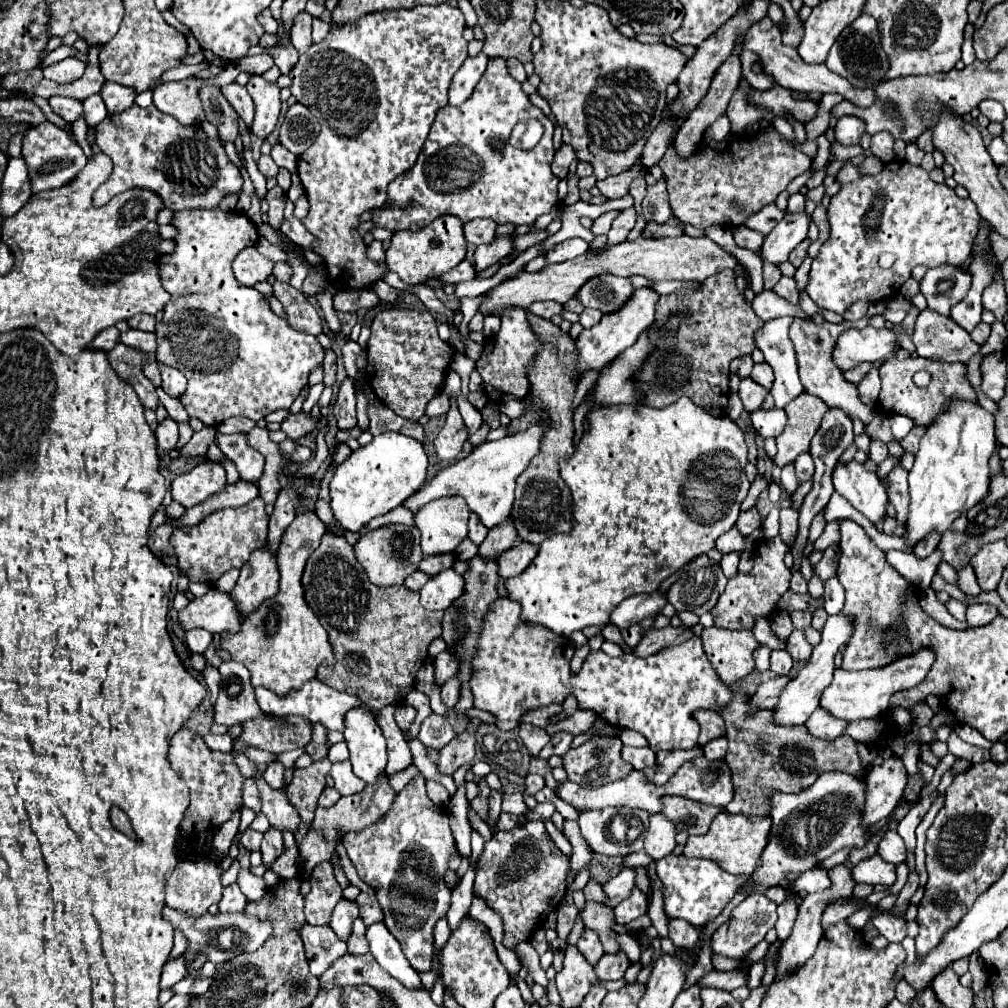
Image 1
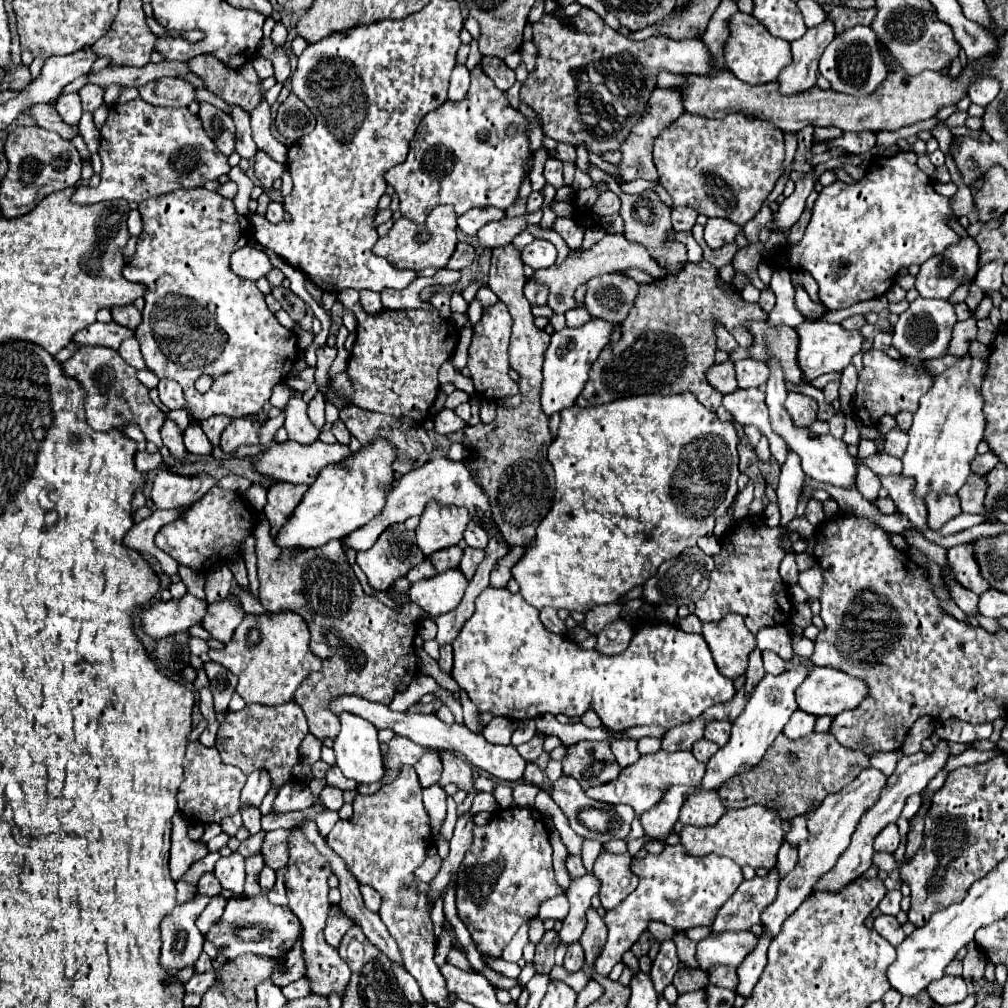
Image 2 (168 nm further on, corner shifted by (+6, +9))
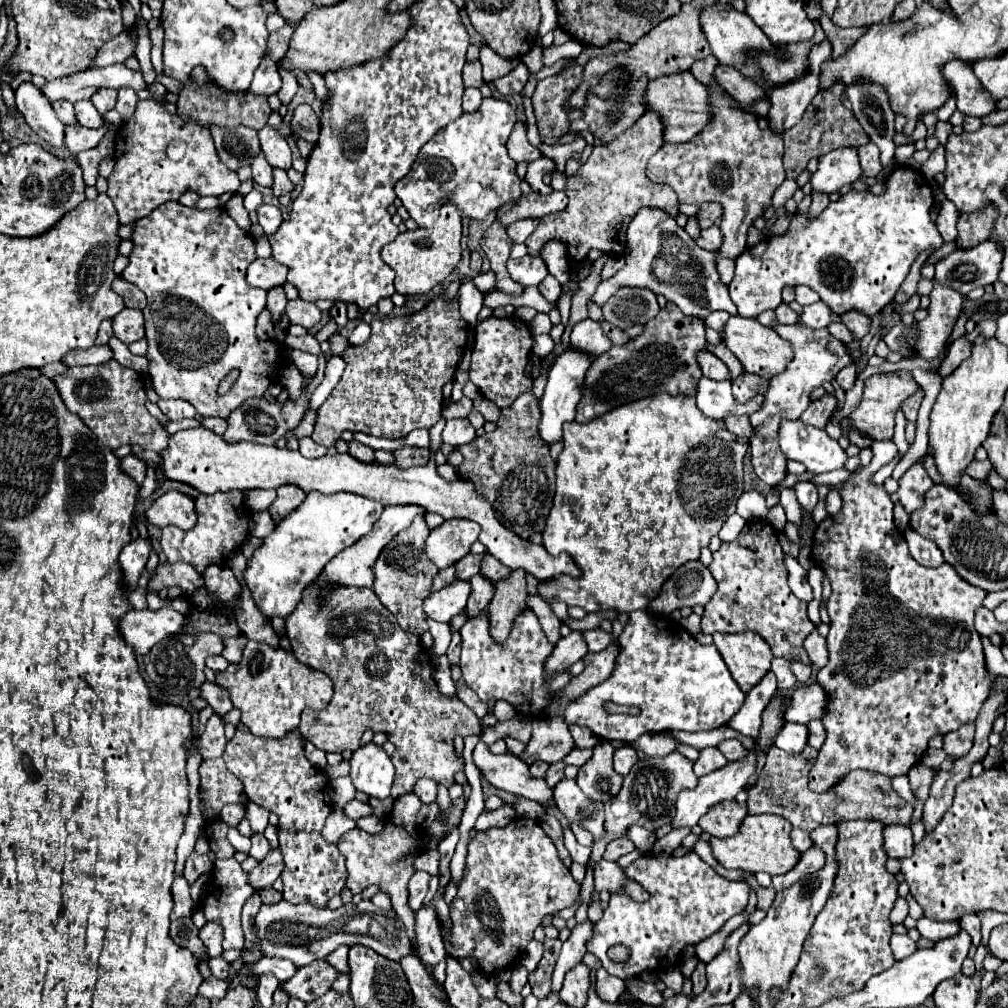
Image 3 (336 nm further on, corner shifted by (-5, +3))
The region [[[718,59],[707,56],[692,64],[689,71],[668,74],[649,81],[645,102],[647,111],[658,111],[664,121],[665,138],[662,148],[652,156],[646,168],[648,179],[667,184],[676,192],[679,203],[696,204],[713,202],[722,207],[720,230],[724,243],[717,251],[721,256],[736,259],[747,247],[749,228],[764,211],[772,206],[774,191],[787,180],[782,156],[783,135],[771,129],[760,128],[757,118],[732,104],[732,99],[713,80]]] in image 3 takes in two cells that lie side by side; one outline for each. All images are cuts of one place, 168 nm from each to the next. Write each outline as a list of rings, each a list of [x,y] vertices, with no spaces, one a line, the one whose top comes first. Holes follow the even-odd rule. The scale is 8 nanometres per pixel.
[[[707,56],[698,60],[690,67],[690,73],[696,80],[710,87],[711,105],[714,118],[706,128],[695,134],[692,140],[684,143],[664,142],[662,148],[652,156],[646,168],[648,179],[657,183],[667,184],[676,192],[679,203],[696,204],[713,202],[722,207],[720,230],[724,235],[724,243],[717,251],[721,256],[736,259],[747,247],[747,234],[749,228],[757,218],[763,216],[764,211],[772,206],[774,191],[787,180],[784,171],[782,156],[784,154],[783,135],[771,129],[771,127],[760,128],[757,118],[747,113],[740,107],[732,104],[732,99],[725,93],[721,86],[717,86],[713,80],[714,69],[717,67],[718,59]]]
[[[690,71],[668,74],[649,81],[645,96],[647,111],[658,111],[664,121],[664,142],[684,143],[702,132],[714,118],[710,87],[696,80]]]

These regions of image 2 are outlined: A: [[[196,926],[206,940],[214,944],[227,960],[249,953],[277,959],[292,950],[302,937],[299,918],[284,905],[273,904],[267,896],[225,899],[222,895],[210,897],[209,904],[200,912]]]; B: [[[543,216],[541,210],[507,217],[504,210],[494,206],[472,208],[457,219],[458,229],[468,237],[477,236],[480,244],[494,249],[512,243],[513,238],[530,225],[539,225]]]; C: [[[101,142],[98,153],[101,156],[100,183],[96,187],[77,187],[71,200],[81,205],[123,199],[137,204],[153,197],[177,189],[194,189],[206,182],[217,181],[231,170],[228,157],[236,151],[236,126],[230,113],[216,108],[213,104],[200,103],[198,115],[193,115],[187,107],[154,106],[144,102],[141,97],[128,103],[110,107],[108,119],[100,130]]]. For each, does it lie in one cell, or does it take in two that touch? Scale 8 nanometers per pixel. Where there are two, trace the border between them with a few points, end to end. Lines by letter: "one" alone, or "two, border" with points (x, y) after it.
A: two, border (227, 900), (218, 921), (208, 931), (206, 936)
B: two, border (505, 216), (485, 223), (477, 231), (476, 235)
C: two, border (198, 115), (197, 117), (201, 122), (202, 128), (218, 151), (228, 156)

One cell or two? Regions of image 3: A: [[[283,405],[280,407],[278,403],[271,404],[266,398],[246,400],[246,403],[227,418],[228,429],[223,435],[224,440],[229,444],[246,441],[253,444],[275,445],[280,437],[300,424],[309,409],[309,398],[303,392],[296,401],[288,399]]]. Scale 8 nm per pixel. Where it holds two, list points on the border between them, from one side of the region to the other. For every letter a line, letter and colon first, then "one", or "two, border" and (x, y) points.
A: one

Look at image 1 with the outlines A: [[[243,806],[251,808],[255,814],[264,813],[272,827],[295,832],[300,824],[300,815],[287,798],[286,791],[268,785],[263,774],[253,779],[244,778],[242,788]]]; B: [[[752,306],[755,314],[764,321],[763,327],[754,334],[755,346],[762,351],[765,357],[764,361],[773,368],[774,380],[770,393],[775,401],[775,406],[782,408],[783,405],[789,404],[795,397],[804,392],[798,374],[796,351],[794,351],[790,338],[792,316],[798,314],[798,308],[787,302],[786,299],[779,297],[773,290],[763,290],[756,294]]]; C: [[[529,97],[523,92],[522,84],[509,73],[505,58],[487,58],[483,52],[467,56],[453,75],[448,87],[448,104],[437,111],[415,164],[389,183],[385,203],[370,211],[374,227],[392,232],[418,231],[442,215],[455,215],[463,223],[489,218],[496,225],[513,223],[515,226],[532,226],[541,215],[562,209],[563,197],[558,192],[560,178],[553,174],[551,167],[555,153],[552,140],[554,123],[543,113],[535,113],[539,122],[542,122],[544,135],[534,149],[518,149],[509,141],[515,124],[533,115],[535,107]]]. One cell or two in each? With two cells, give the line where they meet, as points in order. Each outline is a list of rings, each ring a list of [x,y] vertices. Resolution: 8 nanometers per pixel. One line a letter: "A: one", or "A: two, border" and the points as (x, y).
A: two, border (253, 779), (259, 793), (260, 811)
B: two, border (791, 317), (788, 315), (778, 316), (764, 322)
C: two, border (489, 58), (482, 75), (470, 95), (459, 104), (448, 104)

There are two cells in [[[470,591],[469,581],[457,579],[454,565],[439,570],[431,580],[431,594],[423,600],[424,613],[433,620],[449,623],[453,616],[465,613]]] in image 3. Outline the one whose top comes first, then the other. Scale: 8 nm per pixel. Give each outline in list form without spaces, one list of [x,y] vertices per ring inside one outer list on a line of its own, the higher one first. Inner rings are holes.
[[[454,565],[446,569],[439,570],[433,580],[431,580],[430,593],[455,583],[455,580],[457,580],[457,576],[455,574]]]
[[[457,579],[423,600],[424,613],[433,620],[449,623],[453,616],[465,613],[470,591],[469,581]]]

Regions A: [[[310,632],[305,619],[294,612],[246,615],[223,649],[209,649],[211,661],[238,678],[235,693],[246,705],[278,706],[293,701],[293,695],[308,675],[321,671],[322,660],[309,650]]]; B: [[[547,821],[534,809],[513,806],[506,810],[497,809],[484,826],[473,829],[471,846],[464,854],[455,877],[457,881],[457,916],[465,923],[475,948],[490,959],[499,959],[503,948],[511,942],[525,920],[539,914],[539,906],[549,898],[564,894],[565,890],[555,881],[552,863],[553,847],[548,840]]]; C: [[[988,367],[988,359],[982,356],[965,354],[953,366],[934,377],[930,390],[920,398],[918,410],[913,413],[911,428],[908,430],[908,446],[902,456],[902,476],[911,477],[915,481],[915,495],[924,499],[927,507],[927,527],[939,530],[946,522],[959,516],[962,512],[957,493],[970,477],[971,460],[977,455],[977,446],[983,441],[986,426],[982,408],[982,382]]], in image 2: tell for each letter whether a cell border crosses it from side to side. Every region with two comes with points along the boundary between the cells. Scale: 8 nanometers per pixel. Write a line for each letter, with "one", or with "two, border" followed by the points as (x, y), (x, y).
A: one
B: one
C: two, border (955, 496), (949, 493), (930, 492), (924, 499)

